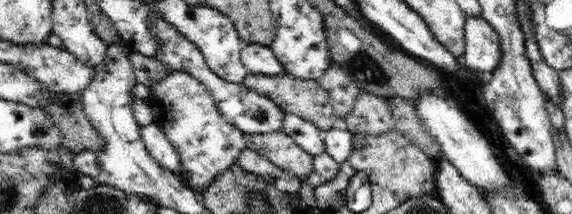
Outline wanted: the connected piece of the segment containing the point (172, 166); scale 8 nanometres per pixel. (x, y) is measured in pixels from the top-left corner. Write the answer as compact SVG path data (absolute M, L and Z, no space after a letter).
M156 124L140 127L140 136L148 149L148 152L157 160L164 169L172 171L179 176L181 171L181 160L163 130Z

